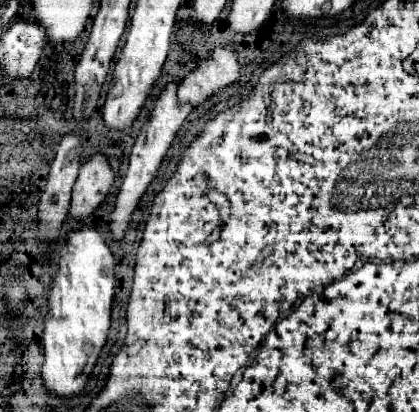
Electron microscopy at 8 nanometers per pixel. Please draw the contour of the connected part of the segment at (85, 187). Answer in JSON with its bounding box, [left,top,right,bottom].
[70,153,114,221]

